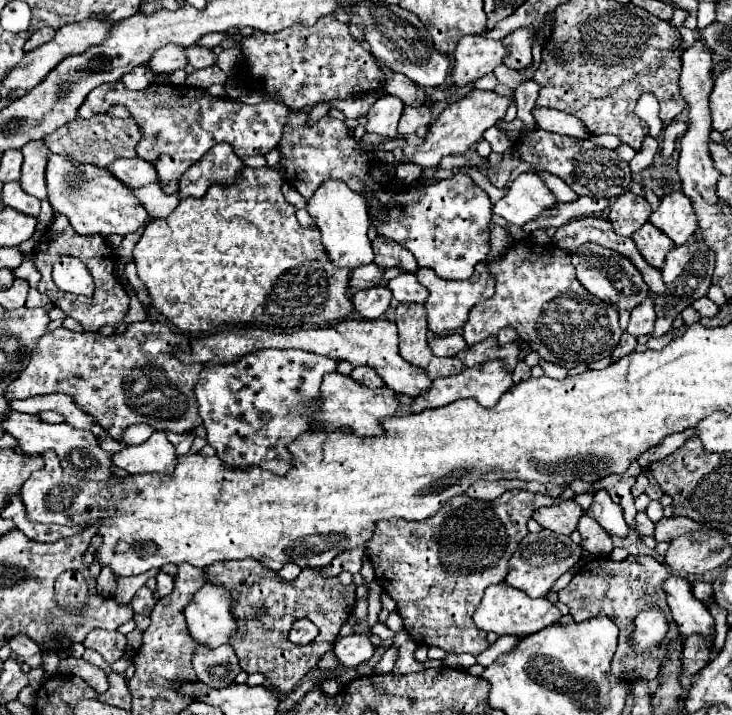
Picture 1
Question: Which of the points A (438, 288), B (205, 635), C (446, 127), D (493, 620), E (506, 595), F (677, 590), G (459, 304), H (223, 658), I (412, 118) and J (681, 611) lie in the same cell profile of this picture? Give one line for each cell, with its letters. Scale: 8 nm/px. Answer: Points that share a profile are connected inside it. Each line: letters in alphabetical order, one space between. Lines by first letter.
A G
B
C
D E
F J
H
I

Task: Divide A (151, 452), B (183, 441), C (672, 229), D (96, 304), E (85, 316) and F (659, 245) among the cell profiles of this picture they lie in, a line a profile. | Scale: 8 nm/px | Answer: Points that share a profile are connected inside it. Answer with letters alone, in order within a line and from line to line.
A
B
C
D E
F

